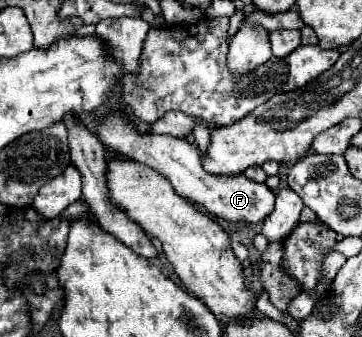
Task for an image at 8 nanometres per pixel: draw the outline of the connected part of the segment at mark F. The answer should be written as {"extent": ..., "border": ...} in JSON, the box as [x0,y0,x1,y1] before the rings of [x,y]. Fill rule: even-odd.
{"extent":[99,113,275,225],"border":[[[109,113],[105,119],[101,119],[99,137],[109,149],[155,169],[173,185],[177,195],[181,195],[193,205],[195,203],[201,205],[207,213],[219,219],[227,219],[231,223],[257,225],[263,223],[275,209],[275,193],[265,183],[251,181],[245,175],[227,177],[227,175],[205,173],[205,169],[201,167],[201,151],[197,149],[197,145],[191,145],[185,139],[139,133],[125,113]]]}

